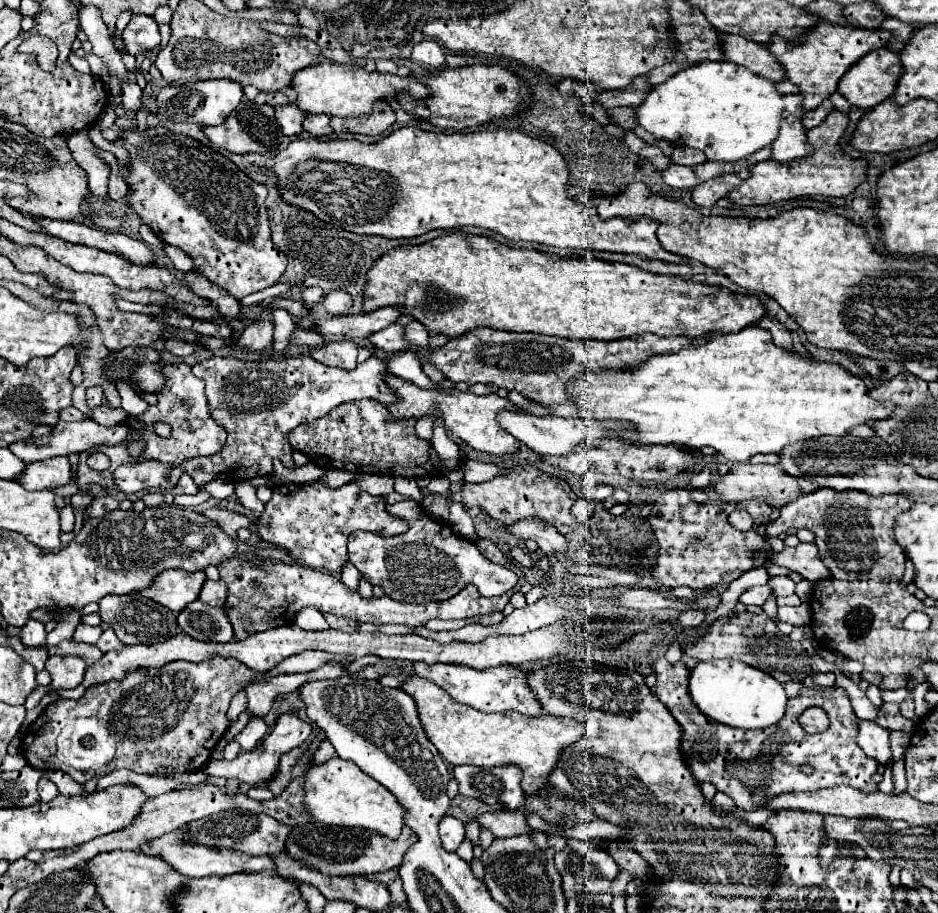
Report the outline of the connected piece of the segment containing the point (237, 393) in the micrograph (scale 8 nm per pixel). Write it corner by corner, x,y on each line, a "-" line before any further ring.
210,357
192,367
192,373
206,383
208,409
212,419
228,431
222,453
204,459
190,459
182,463
182,469
192,475
198,487
226,477
224,481
240,483
252,477
270,475
274,461
278,459
284,467
294,467
292,445
288,433
298,425
306,425
324,417
330,409
356,399
376,399
380,403
396,401
396,395
386,387
384,375
386,363
378,357
356,365
352,371
326,367
310,357
292,359
270,359
270,361
238,361

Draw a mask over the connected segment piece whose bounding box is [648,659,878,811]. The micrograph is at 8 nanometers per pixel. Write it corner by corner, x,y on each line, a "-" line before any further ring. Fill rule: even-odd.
654,659
648,665
656,673
654,695
666,705
676,723
682,727
680,749
684,751
684,761
692,775
698,781
708,781
718,791
730,795
738,809
760,809
760,805
770,801
774,795
786,791
818,791
834,785
852,785
866,793
876,791
872,775
876,773
878,763
864,755
864,751
856,745
858,717
854,715
844,689
832,687
830,691
816,693
804,687
802,697
792,697
788,701
786,715
778,721
778,725
744,731
720,725
710,717
704,717
704,713
692,705
692,699
688,697
688,669
684,665
668,665
666,661
660,665
660,661
654,663
-
810,705
818,705
826,711
830,725
824,733
808,735
800,727
798,715
802,715
802,711
-
804,763
814,767
814,777
808,777
800,771

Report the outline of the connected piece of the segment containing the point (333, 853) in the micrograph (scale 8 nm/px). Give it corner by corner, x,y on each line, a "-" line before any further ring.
304,823
294,827
286,843
286,853
294,859
306,861
308,865
316,867
326,875
340,875
340,877
370,875
398,867
408,847
414,845
417,840
416,833
408,825
402,829
398,841
390,841
390,837
384,837
382,833
372,833
360,827
332,827
322,823

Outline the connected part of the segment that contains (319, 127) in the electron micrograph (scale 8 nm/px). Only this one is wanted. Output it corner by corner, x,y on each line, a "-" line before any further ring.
306,115
306,119
302,121
302,127
320,137
320,135
330,135
332,133
332,127
330,127
330,117
328,115

